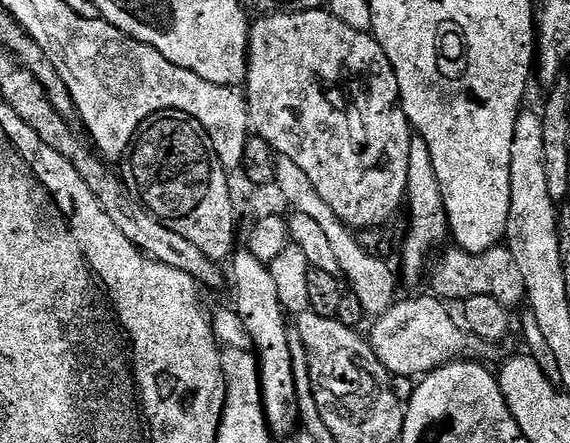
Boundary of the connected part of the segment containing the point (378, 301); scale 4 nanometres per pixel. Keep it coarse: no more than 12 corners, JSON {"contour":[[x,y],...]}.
{"contour":[[277,157],[274,186],[311,216],[365,315],[398,298],[385,259],[362,249],[353,227],[318,196],[294,160]]}

